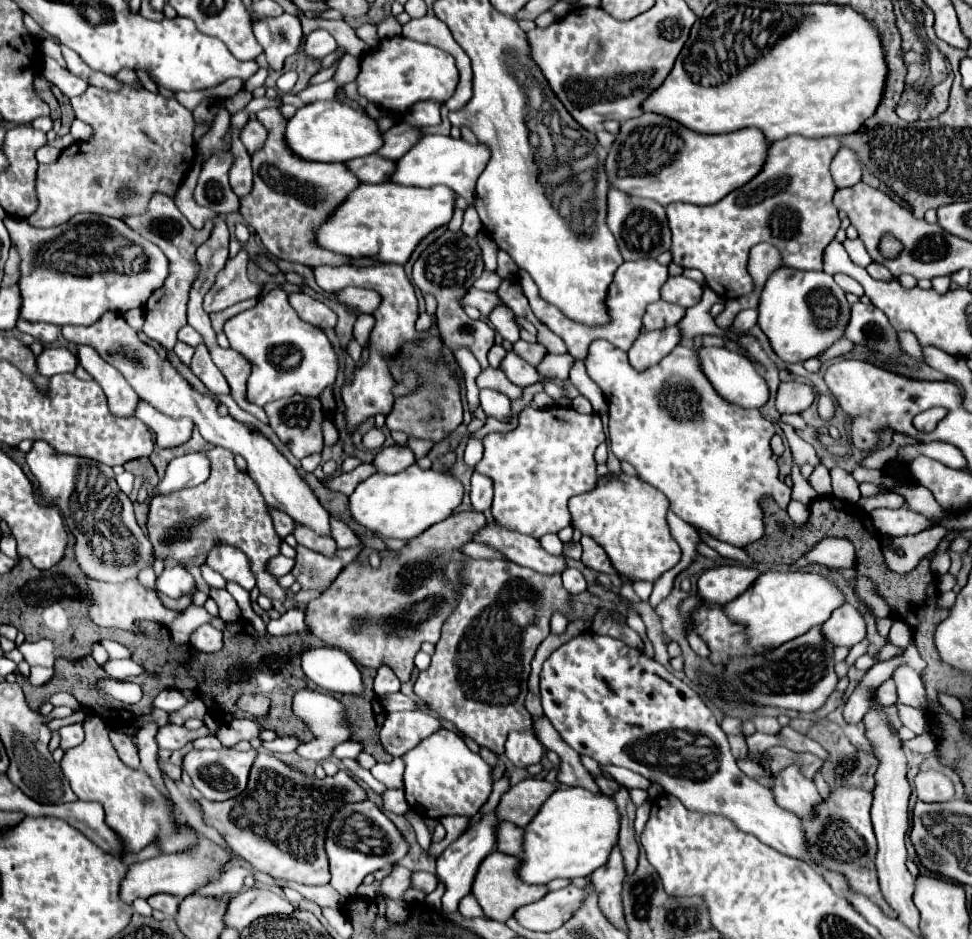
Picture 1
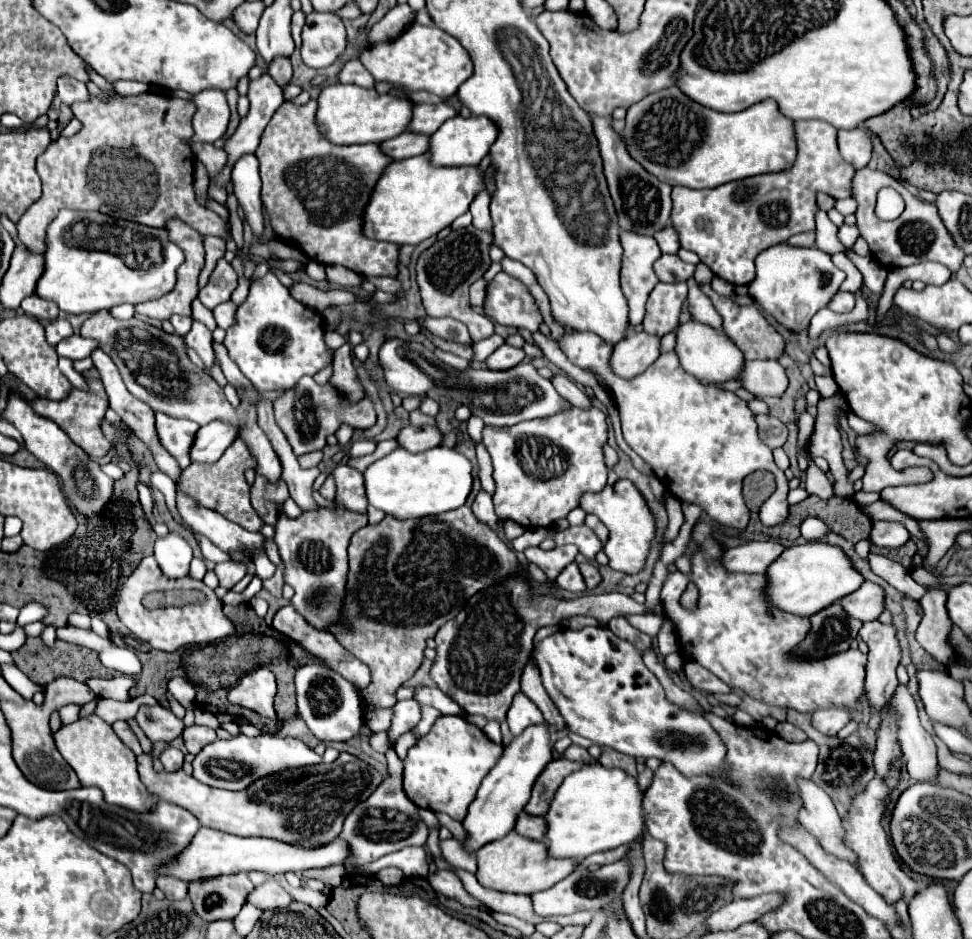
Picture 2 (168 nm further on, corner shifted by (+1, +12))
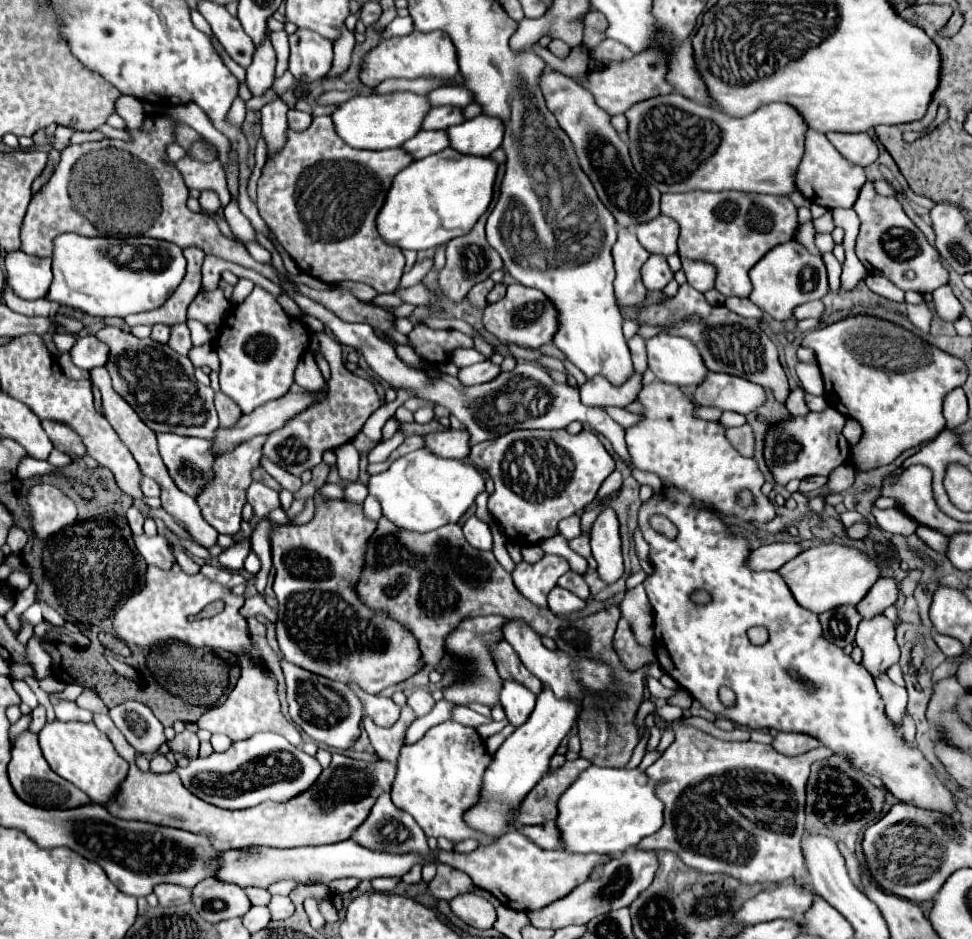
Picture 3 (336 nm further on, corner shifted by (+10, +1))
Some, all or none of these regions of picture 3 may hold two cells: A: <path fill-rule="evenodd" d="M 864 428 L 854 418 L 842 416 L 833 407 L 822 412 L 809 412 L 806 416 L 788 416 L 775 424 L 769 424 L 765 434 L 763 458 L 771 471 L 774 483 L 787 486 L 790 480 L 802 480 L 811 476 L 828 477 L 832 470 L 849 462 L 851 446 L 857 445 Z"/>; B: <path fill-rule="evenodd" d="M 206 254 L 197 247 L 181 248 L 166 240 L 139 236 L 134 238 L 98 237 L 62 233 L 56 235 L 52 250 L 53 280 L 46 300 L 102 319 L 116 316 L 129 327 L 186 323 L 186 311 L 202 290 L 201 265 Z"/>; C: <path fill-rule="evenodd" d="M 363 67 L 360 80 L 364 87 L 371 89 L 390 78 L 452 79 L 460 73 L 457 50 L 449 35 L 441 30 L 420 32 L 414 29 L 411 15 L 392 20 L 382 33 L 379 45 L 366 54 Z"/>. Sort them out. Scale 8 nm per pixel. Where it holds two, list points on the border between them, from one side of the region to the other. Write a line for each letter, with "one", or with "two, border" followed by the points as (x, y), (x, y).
A: two, border (846, 417), (841, 432), (850, 446)
B: two, border (184, 249), (185, 273), (172, 294), (154, 309), (123, 318)
C: two, border (413, 28), (406, 34), (382, 39)

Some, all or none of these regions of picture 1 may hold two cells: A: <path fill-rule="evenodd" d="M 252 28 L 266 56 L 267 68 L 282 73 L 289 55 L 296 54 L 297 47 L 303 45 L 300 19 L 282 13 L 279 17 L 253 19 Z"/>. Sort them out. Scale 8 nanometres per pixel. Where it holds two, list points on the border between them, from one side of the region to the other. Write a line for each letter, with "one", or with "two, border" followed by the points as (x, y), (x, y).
A: one

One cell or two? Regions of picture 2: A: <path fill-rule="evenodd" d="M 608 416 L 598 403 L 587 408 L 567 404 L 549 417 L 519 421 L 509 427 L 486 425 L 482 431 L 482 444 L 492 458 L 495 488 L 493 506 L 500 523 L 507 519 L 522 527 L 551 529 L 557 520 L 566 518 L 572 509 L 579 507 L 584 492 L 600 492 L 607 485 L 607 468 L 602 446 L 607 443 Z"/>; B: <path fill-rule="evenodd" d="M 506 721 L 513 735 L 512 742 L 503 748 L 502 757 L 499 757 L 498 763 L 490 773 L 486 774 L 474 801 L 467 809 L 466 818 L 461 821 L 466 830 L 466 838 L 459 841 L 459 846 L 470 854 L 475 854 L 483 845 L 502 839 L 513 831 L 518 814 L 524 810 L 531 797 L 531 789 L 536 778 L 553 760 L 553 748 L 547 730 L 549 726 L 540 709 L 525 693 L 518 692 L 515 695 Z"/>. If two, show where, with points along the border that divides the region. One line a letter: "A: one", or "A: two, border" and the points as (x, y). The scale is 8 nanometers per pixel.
A: one
B: two, border (545, 722), (531, 725), (513, 737)

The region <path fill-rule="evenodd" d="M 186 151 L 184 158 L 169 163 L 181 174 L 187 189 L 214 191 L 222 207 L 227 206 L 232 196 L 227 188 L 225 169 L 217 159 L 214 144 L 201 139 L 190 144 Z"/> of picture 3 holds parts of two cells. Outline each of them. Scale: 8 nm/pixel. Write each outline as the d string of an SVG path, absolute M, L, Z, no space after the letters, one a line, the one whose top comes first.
M204 139L193 142L193 144L190 144L190 147L186 151L186 156L188 158L198 160L198 162L213 162L213 160L216 160L218 157L214 144L210 144Z
M184 156L181 160L169 163L181 174L187 189L195 189L199 192L214 191L222 207L229 204L232 196L227 188L225 169L218 159L204 163Z

